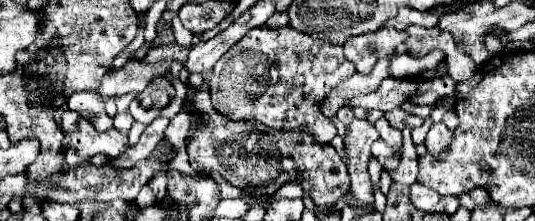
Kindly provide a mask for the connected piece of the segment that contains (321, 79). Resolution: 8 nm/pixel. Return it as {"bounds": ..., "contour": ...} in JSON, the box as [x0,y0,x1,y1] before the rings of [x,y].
{"bounds":[210,26,356,144],"contour":[[[290,26],[276,30],[252,28],[216,64],[218,68],[224,64],[224,70],[220,74],[214,70],[210,96],[220,114],[230,120],[258,120],[274,130],[312,132],[324,144],[336,136],[336,128],[322,116],[320,104],[332,88],[356,72],[356,66],[346,60],[342,46],[300,34]]]}

